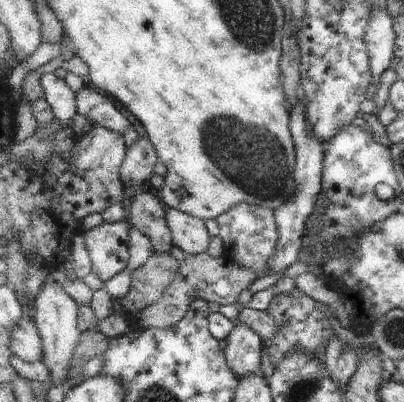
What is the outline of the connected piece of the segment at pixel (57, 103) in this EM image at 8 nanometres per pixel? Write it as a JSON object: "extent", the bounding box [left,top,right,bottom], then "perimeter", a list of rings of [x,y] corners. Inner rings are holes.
{"extent":[40,68,78,128],"perimeter":[[[45,68],[43,71],[40,84],[44,93],[43,98],[50,104],[56,119],[63,128],[69,127],[73,116],[78,113],[78,99],[75,92],[69,88],[66,80],[57,78],[50,68]]]}

